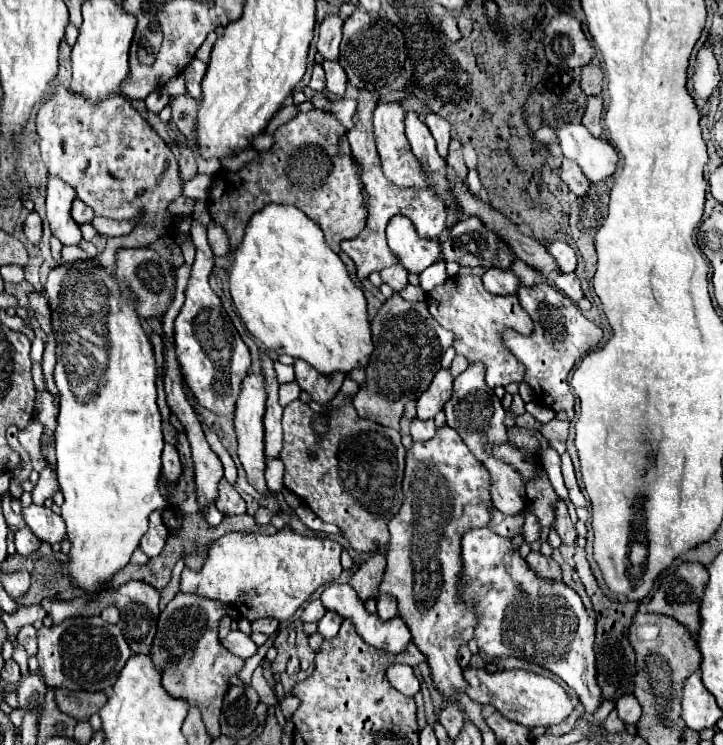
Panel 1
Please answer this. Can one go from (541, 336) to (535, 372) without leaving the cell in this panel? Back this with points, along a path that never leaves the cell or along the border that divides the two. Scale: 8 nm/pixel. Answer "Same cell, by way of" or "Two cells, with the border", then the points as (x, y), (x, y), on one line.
Same cell, by way of (535, 353)

